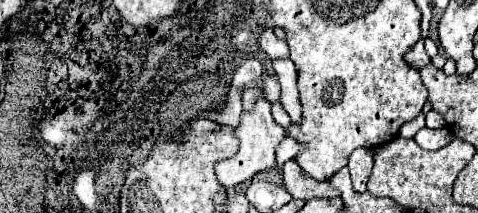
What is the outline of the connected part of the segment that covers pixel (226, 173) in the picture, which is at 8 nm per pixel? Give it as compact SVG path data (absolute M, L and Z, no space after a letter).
M259 99L257 107L253 111L245 111L241 115L241 123L237 127L237 137L239 137L239 153L235 157L231 157L229 161L221 161L221 165L217 165L217 179L225 187L235 187L237 183L251 179L255 173L277 167L275 149L287 135L285 135L285 129L281 125L277 125L271 117L271 103L265 99Z

